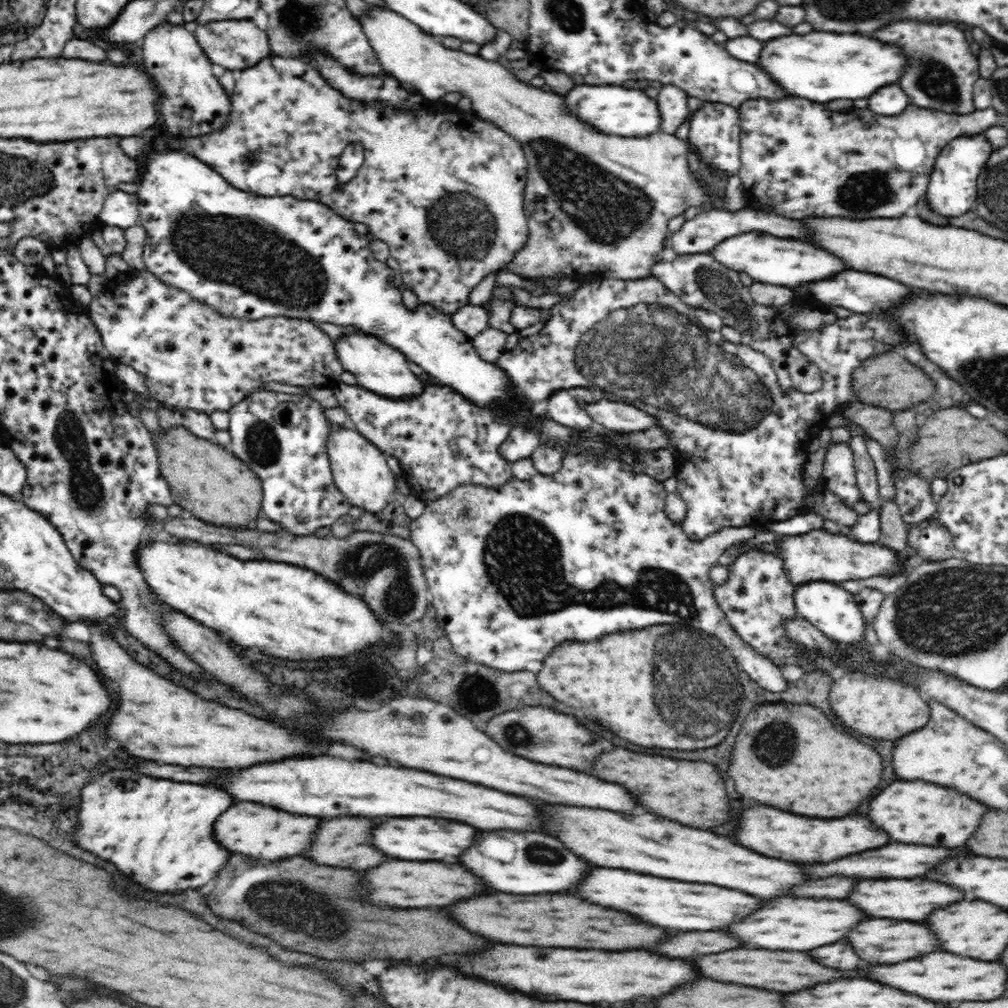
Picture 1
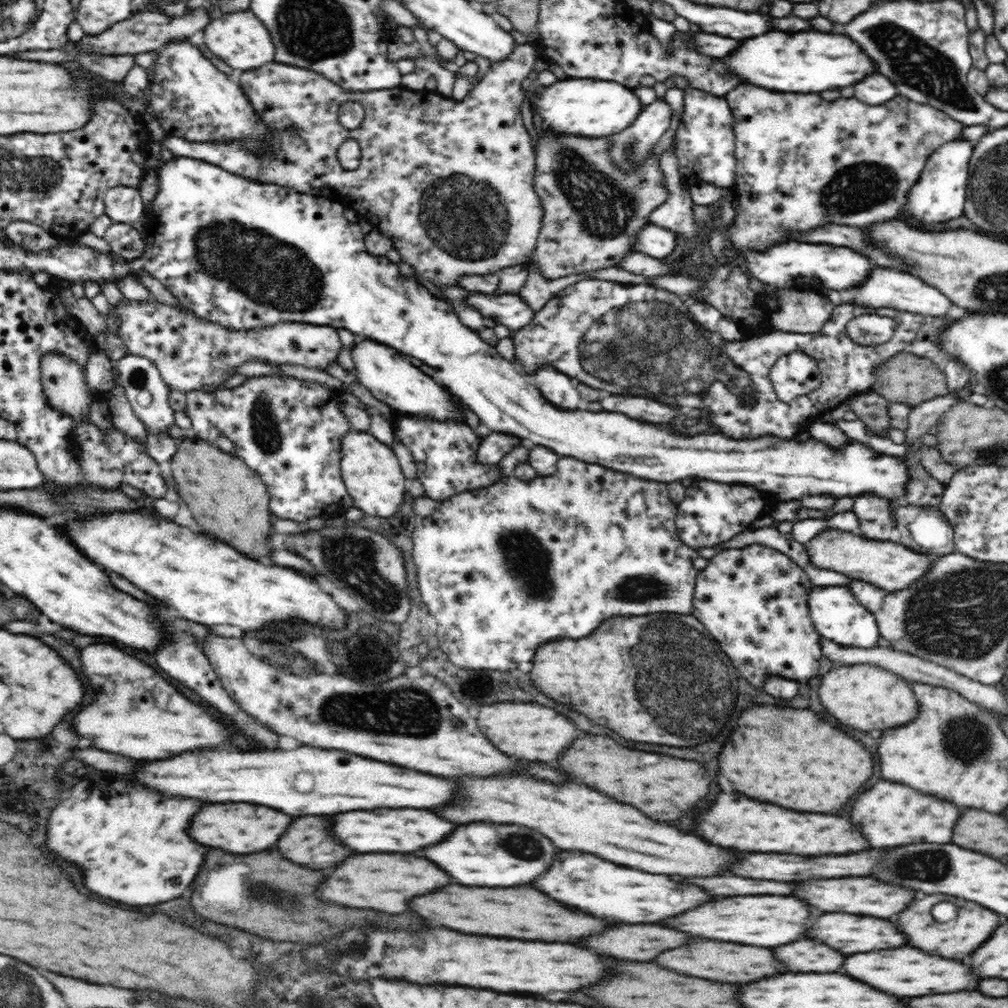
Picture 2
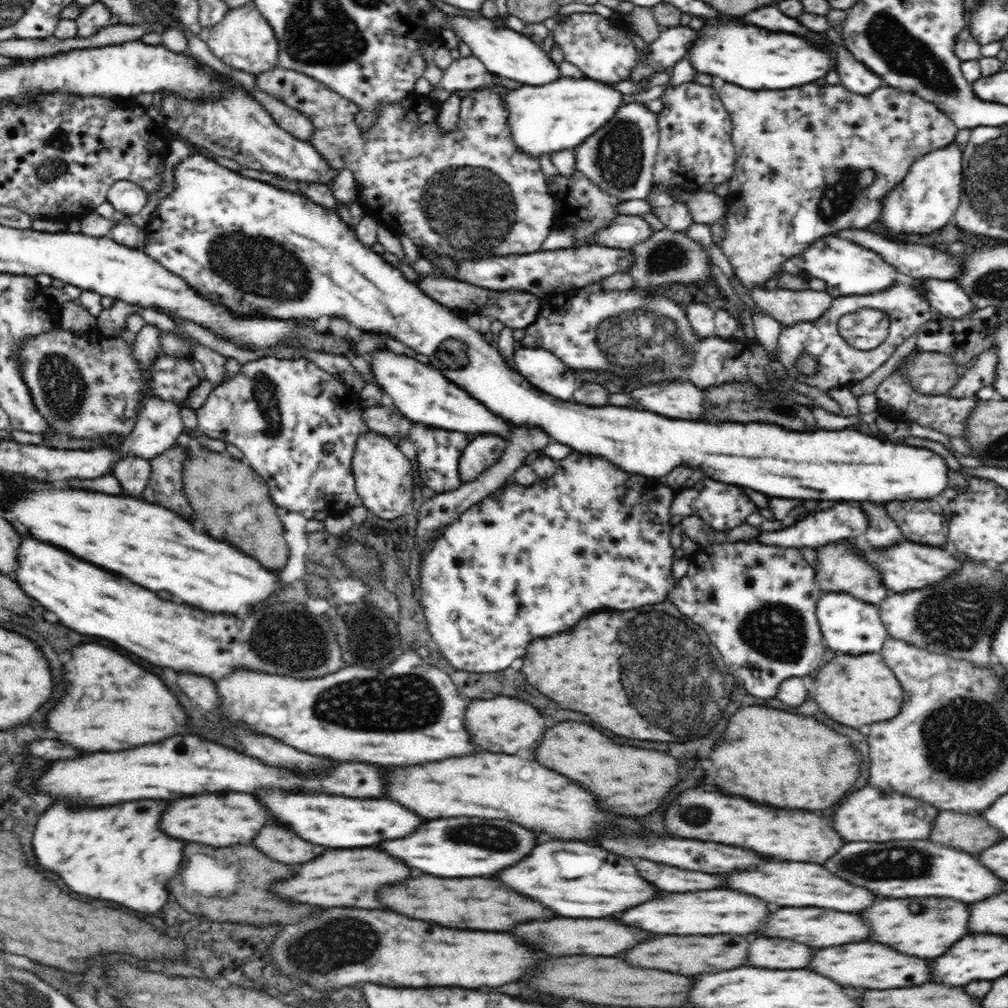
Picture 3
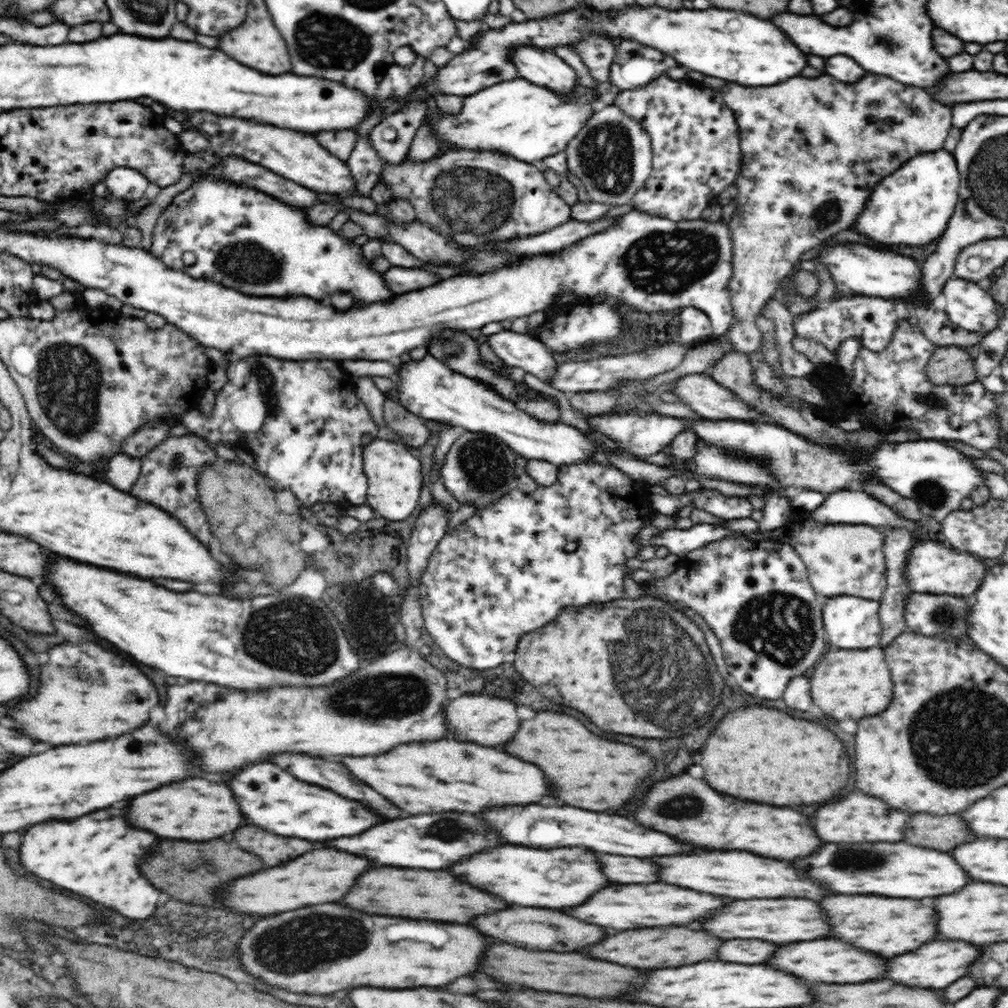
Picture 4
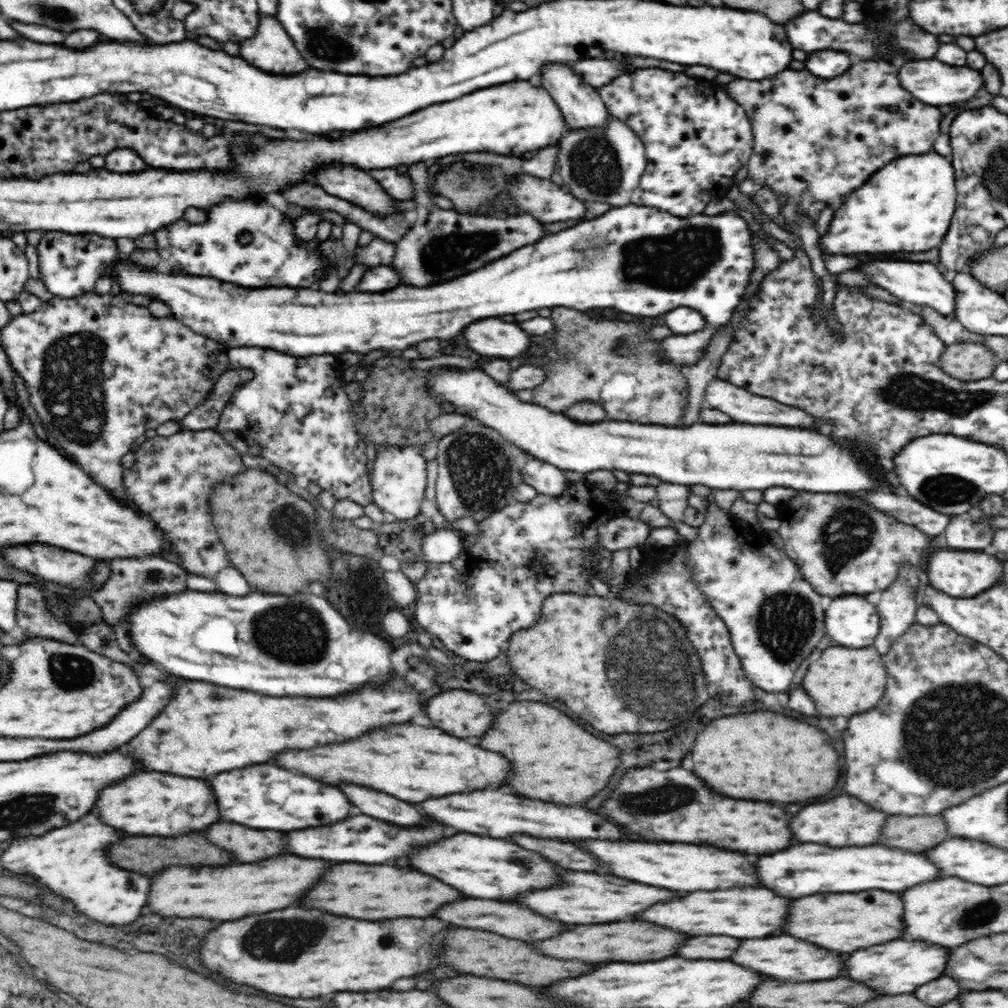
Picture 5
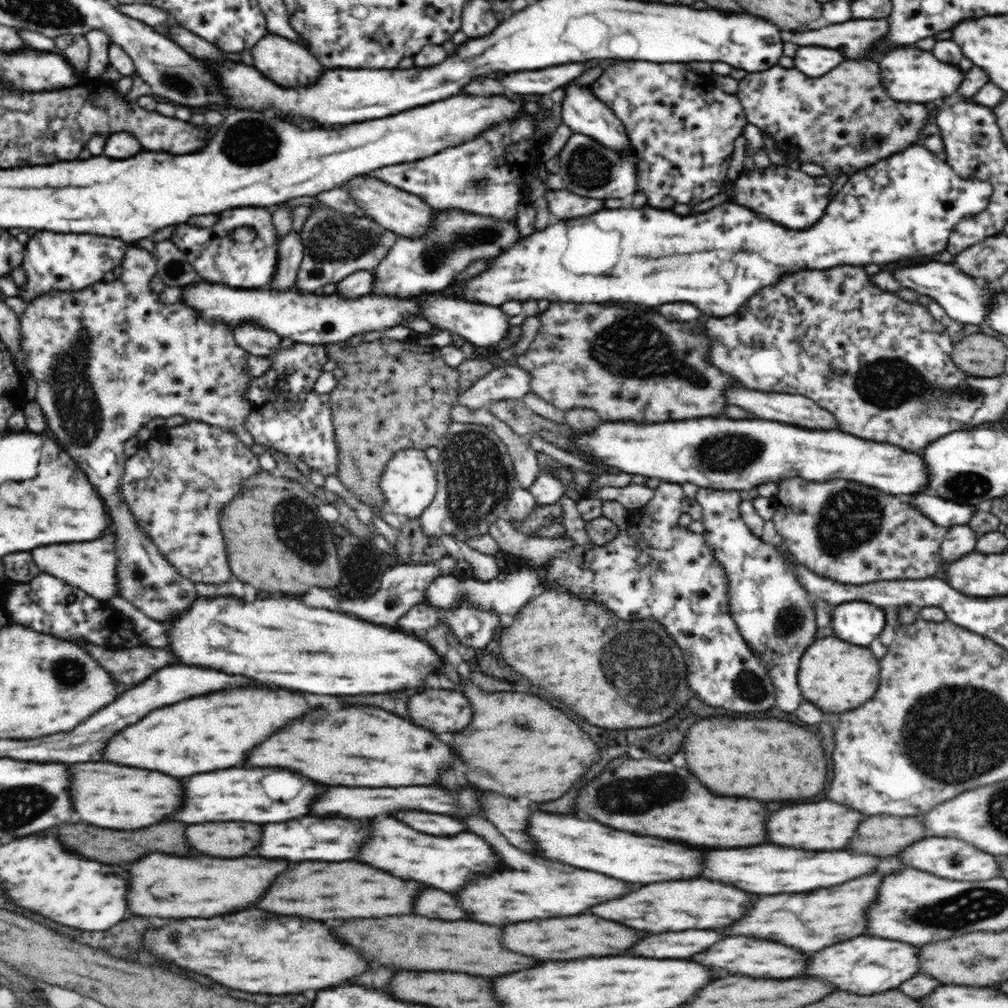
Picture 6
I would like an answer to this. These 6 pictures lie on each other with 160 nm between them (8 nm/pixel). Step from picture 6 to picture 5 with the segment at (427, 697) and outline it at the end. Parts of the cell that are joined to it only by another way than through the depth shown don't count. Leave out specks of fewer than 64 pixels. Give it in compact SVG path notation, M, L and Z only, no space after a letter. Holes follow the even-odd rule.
M445 688L428 702L428 718L432 724L458 738L480 738L488 726L492 726L492 714L498 708L488 708L478 694Z

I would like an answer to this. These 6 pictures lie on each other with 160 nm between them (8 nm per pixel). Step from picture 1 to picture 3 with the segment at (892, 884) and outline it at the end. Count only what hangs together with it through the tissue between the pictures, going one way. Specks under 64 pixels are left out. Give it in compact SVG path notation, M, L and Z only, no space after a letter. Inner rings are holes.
M770 862L752 872L728 874L728 880L730 880L728 886L730 890L754 894L778 906L816 906L816 908L830 908L830 910L856 914L856 910L864 910L864 906L872 906L872 902L876 902L878 898L870 890L860 890L860 886L848 886L848 882L836 878L836 874L808 862Z

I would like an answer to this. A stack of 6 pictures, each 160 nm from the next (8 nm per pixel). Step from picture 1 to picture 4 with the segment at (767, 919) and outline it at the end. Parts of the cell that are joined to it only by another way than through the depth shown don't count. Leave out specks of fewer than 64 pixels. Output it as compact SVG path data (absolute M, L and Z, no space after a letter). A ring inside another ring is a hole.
M630 884L630 886L614 886L600 890L594 898L586 904L572 908L572 916L598 924L604 928L616 930L636 930L640 926L688 926L696 922L696 918L708 918L708 914L716 914L724 906L724 898L712 894L700 894L696 890L684 890L678 886L664 886L658 884Z

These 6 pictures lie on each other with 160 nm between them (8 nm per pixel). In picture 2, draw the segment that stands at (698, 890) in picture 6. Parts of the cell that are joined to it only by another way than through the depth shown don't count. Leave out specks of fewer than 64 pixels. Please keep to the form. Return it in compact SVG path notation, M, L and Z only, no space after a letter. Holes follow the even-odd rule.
M836 912L818 916L814 926L810 928L810 936L844 954L856 954L856 952L868 952L868 950L892 950L892 948L906 946L904 938L900 938L900 930L896 930L896 926L892 926L892 922L888 920L864 918L854 914L836 914Z

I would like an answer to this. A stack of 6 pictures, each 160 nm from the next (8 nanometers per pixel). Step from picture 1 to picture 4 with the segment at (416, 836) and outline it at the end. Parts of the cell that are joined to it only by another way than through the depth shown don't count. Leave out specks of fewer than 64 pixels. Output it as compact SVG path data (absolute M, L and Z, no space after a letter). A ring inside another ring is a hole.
M258 764L252 766L250 770L242 770L230 782L230 788L240 804L240 810L252 824L280 836L326 842L328 838L360 834L360 830L368 830L368 826L376 826L376 822L384 822L382 816L362 806L360 802L342 798L320 786L300 782L274 764Z

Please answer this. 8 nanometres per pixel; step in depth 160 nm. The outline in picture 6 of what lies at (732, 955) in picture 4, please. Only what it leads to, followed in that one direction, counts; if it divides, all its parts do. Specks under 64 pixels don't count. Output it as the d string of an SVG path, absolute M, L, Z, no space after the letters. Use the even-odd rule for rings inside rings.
M684 930L684 932L664 932L656 936L648 936L642 940L630 954L648 956L648 958L690 958L692 954L700 954L700 950L708 950L712 942L720 942L724 934L712 930Z

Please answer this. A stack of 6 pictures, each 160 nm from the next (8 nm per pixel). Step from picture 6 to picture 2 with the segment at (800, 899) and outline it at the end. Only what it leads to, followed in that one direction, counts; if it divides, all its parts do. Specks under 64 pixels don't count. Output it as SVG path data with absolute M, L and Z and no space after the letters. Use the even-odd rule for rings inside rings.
M932 894L932 896L926 896L924 900L914 900L898 916L898 928L910 938L910 946L916 946L916 948L936 954L936 956L954 958L954 960L962 960L968 954L972 954L972 950L976 950L976 946L980 946L980 942L986 942L998 926L1000 926L1000 920L998 920L996 912L992 912L984 906L976 906L974 902L968 902L968 900L944 898L944 894ZM940 902L952 902L958 908L958 916L944 924L936 922L932 918L930 910L934 908L934 904L940 904Z

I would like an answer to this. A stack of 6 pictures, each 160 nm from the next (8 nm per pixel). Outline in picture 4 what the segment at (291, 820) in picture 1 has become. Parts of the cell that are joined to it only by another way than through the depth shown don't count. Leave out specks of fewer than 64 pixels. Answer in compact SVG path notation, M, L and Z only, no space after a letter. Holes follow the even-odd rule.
M204 778L168 784L154 792L136 796L130 802L128 818L134 826L150 830L158 836L186 838L192 842L206 842L232 834L244 822L244 818L240 818L240 806L236 806L236 800L232 798L232 790L228 790L224 784L214 784Z

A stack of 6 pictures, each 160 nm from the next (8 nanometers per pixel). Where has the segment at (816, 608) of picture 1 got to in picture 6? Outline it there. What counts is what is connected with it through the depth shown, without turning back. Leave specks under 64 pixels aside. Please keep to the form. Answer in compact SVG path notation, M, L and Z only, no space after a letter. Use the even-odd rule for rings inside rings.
M852 601L836 605L831 622L840 640L856 646L869 646L886 625L886 616L883 607L869 602Z

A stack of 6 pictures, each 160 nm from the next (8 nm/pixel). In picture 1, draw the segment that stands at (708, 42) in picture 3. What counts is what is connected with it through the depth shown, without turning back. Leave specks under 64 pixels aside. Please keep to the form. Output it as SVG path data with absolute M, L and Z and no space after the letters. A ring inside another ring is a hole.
M810 32L804 36L792 34L768 40L760 56L760 66L791 96L814 102L854 101L872 96L878 88L900 82L904 54L900 54L900 46L884 46L874 38Z

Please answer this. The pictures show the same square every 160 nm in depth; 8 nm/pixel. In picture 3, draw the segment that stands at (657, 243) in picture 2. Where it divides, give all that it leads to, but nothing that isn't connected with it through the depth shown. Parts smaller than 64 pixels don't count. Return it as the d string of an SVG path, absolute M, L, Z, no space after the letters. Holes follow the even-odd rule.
M621 214L606 229L601 229L589 240L593 240L593 245L628 249L644 243L650 234L652 226L641 217Z

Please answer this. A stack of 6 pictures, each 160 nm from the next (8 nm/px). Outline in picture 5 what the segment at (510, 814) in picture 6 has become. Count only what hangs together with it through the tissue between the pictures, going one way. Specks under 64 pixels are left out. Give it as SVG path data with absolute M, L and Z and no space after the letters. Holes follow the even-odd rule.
M516 836L512 840L516 844L522 844L522 848L540 852L542 856L546 856L554 864L560 864L562 868L604 874L604 870L600 870L600 866L596 866L596 862L592 862L592 858L588 858L588 854L584 854L584 850L576 850L576 846L568 846L568 842L534 840L534 838L528 838L528 836Z

